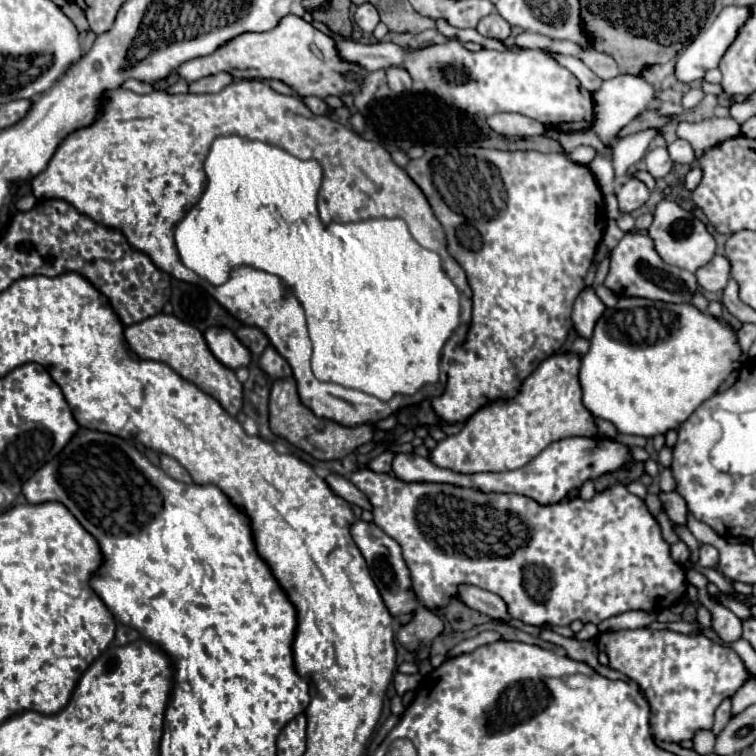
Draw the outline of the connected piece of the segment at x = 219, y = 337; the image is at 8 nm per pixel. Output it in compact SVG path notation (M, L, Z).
M213 326L205 332L205 340L209 350L213 350L213 356L227 368L237 370L237 368L247 368L251 364L249 350L241 346L241 342L237 342L231 330Z

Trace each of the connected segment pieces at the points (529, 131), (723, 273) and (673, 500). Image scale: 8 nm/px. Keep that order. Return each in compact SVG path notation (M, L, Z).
M493 114L487 124L503 136L543 136L545 126L541 122L525 118L523 114Z
M715 256L707 266L695 272L699 286L709 292L723 290L729 282L729 274L731 274L731 262L725 256Z
M661 492L659 498L663 502L663 508L665 508L669 520L673 524L687 526L687 504L685 504L685 500L677 492L667 492L667 494Z

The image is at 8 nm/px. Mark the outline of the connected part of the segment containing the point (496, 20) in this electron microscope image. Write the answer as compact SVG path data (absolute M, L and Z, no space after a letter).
M493 12L493 14L485 16L485 18L479 22L477 32L483 34L483 36L489 36L489 38L505 40L505 38L509 38L509 34L511 34L511 26L509 26L497 12Z

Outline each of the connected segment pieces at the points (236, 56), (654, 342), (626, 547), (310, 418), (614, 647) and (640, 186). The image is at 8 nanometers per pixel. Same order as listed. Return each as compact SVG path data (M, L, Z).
M293 14L281 18L279 24L269 32L241 34L233 38L233 42L221 46L221 50L215 50L205 58L189 60L181 64L177 70L177 74L187 82L195 82L199 78L219 72L227 72L235 80L241 78L281 80L289 84L293 90L297 90L299 96L317 96L317 98L355 94L365 80L365 70L355 62L343 60L331 36L323 34L321 30L317 30L315 26Z
M619 298L619 302L613 308L607 308L603 312L599 322L595 324L595 330L591 336L591 348L583 356L581 372L579 372L579 382L583 388L583 404L595 418L603 418L603 420L613 422L621 434L637 434L637 436L645 436L645 438L667 434L669 430L677 430L707 398L711 398L719 390L719 386L727 380L727 376L731 372L735 372L743 366L741 364L741 346L737 342L737 332L729 324L721 322L719 318L705 314L697 308L689 308L689 306L693 306L693 304L669 304L669 302L655 302L655 300L645 300L645 298Z
M361 468L355 470L349 480L371 500L373 504L373 516L375 516L375 524L379 528L385 530L395 530L397 532L387 532L393 540L399 542L401 550L403 550L403 558L407 562L407 568L411 572L411 580L413 580L413 590L419 598L419 602L423 606L427 606L429 610L447 604L449 598L455 596L455 590L459 584L473 584L479 586L483 590L489 590L497 596L501 596L507 604L507 612L511 618L521 620L525 624L533 624L533 626L569 626L573 620L579 620L583 624L593 622L593 624L601 624L603 620L611 618L611 616L619 616L623 612L631 612L631 610L645 610L645 612L661 612L665 608L671 608L677 600L681 600L685 596L687 590L687 582L685 582L685 570L671 558L669 554L669 544L661 538L661 528L655 520L655 516L647 510L645 502L637 496L633 496L623 484L615 484L613 488L595 494L593 500L585 502L581 498L575 500L563 500L559 504L553 506L541 506L535 500L527 498L527 496L519 496L519 494L483 494L479 490L473 488L457 488L451 484L415 484L415 482L403 482L395 476L389 474L377 474L369 468Z
M293 378L275 380L275 384L271 388L271 396L269 396L269 428L271 428L273 434L285 438L293 446L309 452L313 458L323 460L323 462L339 460L339 458L347 456L351 450L355 450L357 446L371 442L371 438L373 438L373 428L371 426L345 428L345 426L339 426L339 424L335 424L331 420L317 418L309 408L305 408L299 402L297 386L295 386Z
M639 628L639 630L601 632L595 638L595 642L607 654L609 668L625 674L627 678L635 680L641 686L641 690L649 700L649 708L653 712L651 716L653 734L657 736L657 740L665 740L665 742L691 740L695 730L711 728L713 712L721 704L721 700L733 696L749 678L747 668L743 666L741 658L735 654L733 648L721 646L703 634L677 634L671 630L653 632L649 628Z
M631 176L623 186L617 188L615 196L617 196L617 200L619 200L619 210L629 214L629 212L637 210L639 206L643 206L643 204L647 202L647 198L649 198L649 188L647 188L641 180L637 180L637 178Z

